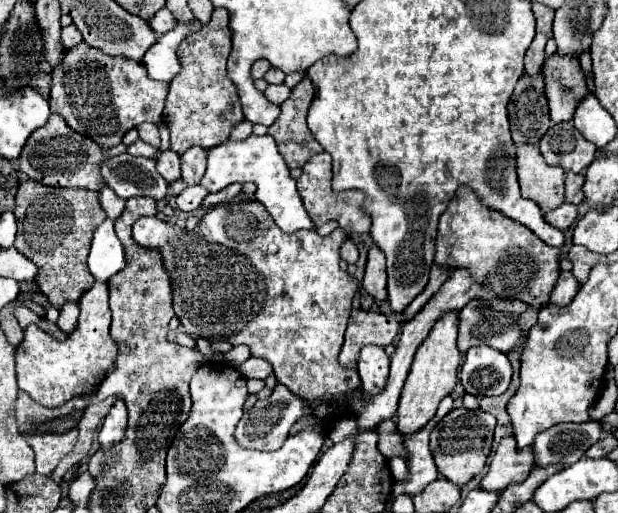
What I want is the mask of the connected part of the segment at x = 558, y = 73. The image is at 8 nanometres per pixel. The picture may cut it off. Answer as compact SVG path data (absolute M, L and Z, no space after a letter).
M552 54L550 58L544 60L542 76L550 118L554 122L572 120L578 104L590 94L578 58L568 54L566 56Z

